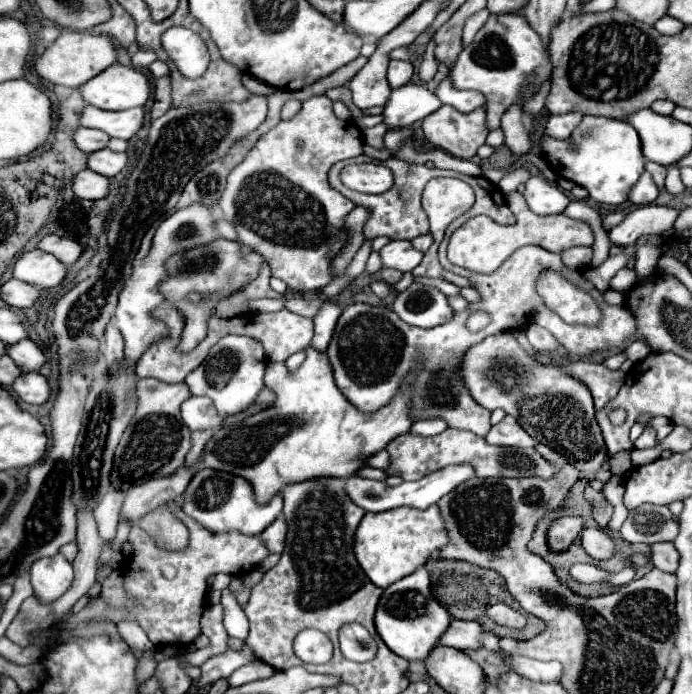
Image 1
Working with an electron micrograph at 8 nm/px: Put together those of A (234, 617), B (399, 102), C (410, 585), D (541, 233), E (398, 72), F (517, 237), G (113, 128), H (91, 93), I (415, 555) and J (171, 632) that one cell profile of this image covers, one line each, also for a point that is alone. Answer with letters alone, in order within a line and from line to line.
A
B
C
D F
E
G
H
I
J

